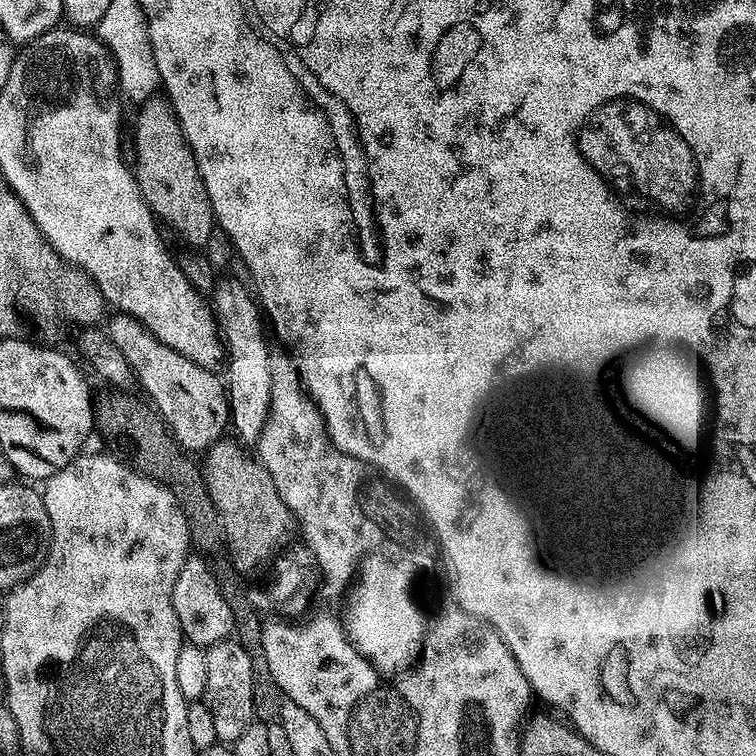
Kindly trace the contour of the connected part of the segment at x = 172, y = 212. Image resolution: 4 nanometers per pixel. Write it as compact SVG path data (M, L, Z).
M153 98L139 112L136 118L134 175L142 190L142 198L146 198L153 216L165 229L173 228L188 244L204 246L214 227L210 198L172 105L167 99Z

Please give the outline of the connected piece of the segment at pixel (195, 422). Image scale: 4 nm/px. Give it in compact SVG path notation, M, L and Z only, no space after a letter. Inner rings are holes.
M112 314L107 317L106 331L110 342L122 350L122 358L132 367L132 375L144 387L143 395L147 397L153 408L164 417L168 431L172 433L181 448L189 454L207 453L225 435L230 424L230 413L228 410L228 393L223 379L215 376L212 368L204 368L198 362L194 362L189 356L178 354L170 346L163 344L150 330L146 330L144 324L140 324L133 316L123 314Z

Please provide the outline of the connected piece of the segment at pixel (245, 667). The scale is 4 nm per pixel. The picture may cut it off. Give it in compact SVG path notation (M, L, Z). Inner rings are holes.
M235 638L211 644L206 650L206 703L214 718L217 741L235 742L238 734L253 723L252 659Z

